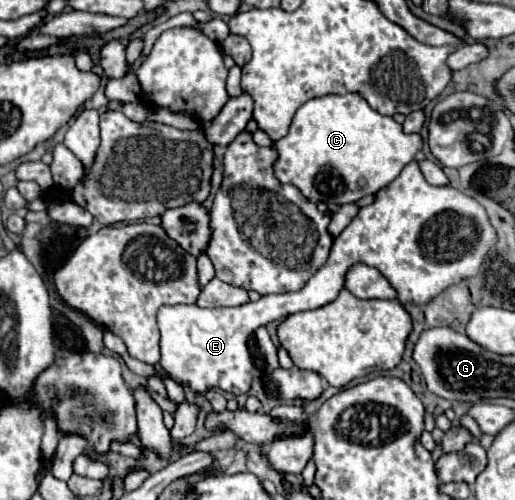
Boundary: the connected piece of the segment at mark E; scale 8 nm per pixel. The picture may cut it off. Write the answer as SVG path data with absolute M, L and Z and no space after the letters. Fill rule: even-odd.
M417 161L403 167L399 177L387 187L381 187L373 197L373 203L361 207L345 231L333 241L327 263L303 289L285 295L265 295L255 303L249 301L239 307L201 309L197 305L163 305L157 313L163 371L201 393L209 387L235 395L247 393L253 375L247 337L261 325L331 303L341 291L347 269L357 261L379 269L397 291L395 299L401 305L423 305L447 287L475 277L485 255L497 243L497 231L489 223L485 209L453 187L429 185ZM423 245L429 245L429 257Z

